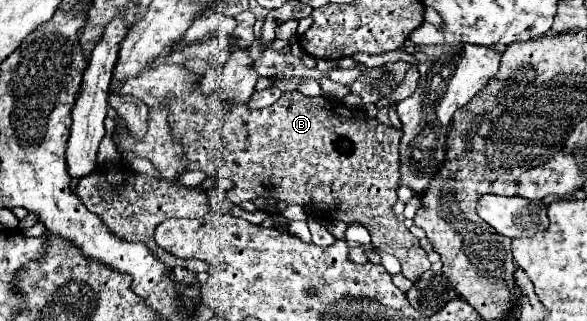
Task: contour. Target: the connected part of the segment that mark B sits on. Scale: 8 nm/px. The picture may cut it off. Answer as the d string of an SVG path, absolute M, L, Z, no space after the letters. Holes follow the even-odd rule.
M158 64L158 66L150 66L148 70L144 70L140 76L132 78L132 80L124 80L124 84L116 90L116 94L132 94L136 98L140 98L150 110L154 108L162 108L162 104L168 104L168 112L170 112L170 128L172 128L172 138L176 142L182 144L184 148L184 160L186 160L186 170L200 170L204 172L206 176L216 176L216 178L230 178L232 180L232 188L226 192L226 198L240 206L242 202L246 200L256 200L258 196L262 198L274 198L274 200L280 200L280 202L286 202L286 204L298 204L298 206L304 206L310 214L318 216L318 218L332 218L332 220L340 220L340 222L354 222L354 218L358 218L366 230L370 232L372 236L372 244L378 248L378 250L386 250L390 254L394 254L400 264L402 264L402 274L416 284L416 280L420 280L420 276L430 270L430 262L428 262L428 254L426 250L420 246L418 238L412 236L412 232L404 226L404 222L400 222L392 210L392 206L396 204L398 196L396 196L396 186L398 186L398 180L400 180L400 152L398 152L398 146L400 146L400 138L402 138L402 130L398 128L392 128L392 126L386 126L386 124L380 124L376 118L368 118L364 114L364 110L358 110L358 108L346 108L344 104L338 104L338 102L330 102L330 98L324 98L324 96L318 96L318 98L308 98L296 90L292 92L284 92L272 106L266 106L266 108L260 108L260 110L250 110L246 102L228 102L228 100L222 100L220 92L214 92L212 96L204 96L200 92L200 76L194 74L192 70L188 72L188 68L184 66L174 66L174 64ZM338 140L348 140L352 144L350 150L338 150Z

